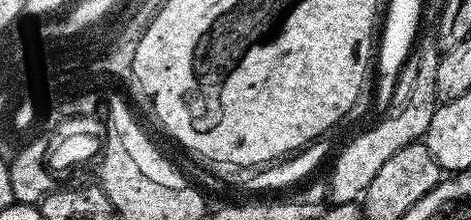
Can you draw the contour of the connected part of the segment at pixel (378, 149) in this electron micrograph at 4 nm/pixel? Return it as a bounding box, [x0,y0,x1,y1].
[329,36,442,204]

